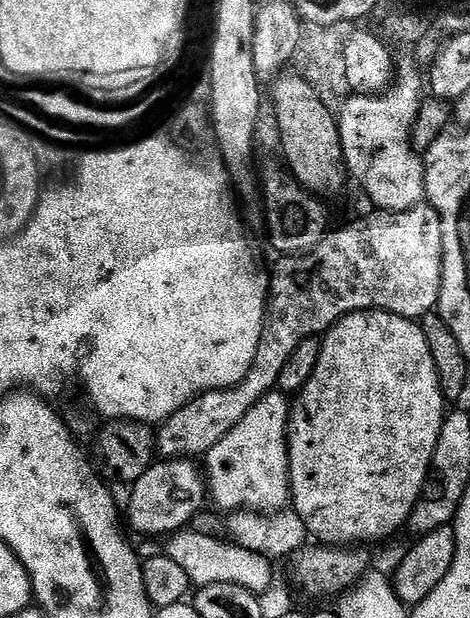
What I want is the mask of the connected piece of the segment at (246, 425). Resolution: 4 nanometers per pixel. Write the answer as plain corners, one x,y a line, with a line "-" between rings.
279,390
268,392
261,398
256,405
238,422
238,426
234,426
234,430
230,430
230,434
226,434
226,438
222,438
212,449
206,453
206,461
208,460
208,472
206,468
206,488
210,493
210,500
217,504
220,508
225,508
225,513
231,514
237,510
255,511
260,514
274,514
283,512
289,507
292,499
292,483
290,482
290,466
288,465
288,419
292,413
290,400
285,393

